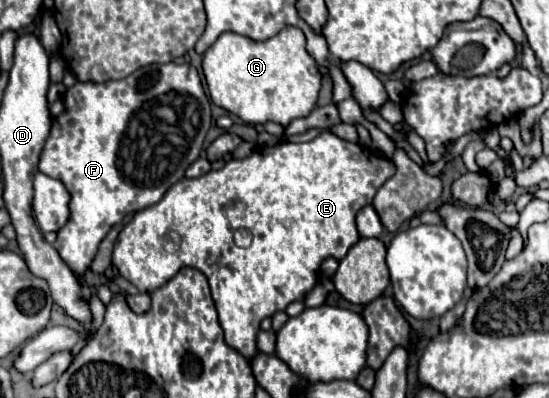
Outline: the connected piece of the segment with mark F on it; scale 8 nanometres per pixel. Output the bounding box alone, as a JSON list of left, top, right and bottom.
[38,62,212,274]

